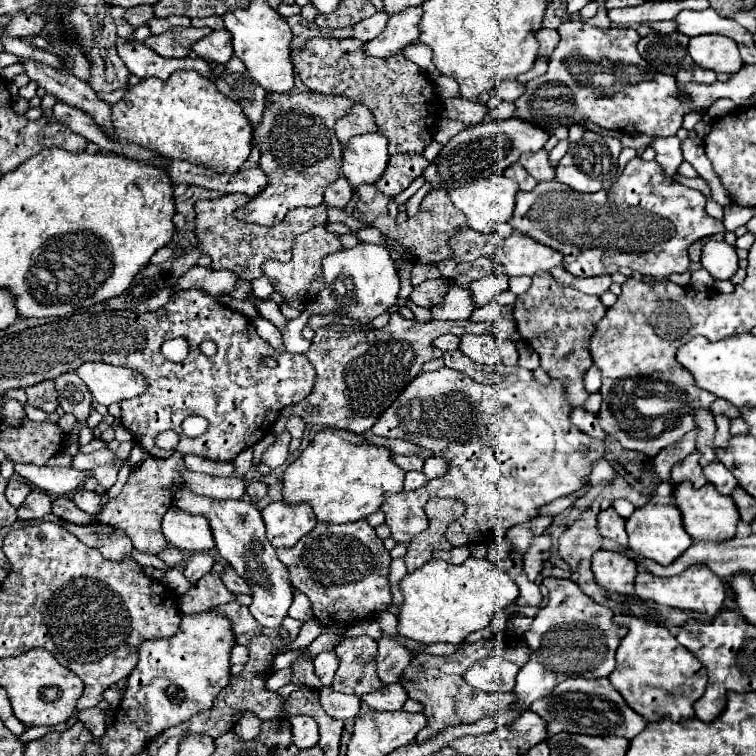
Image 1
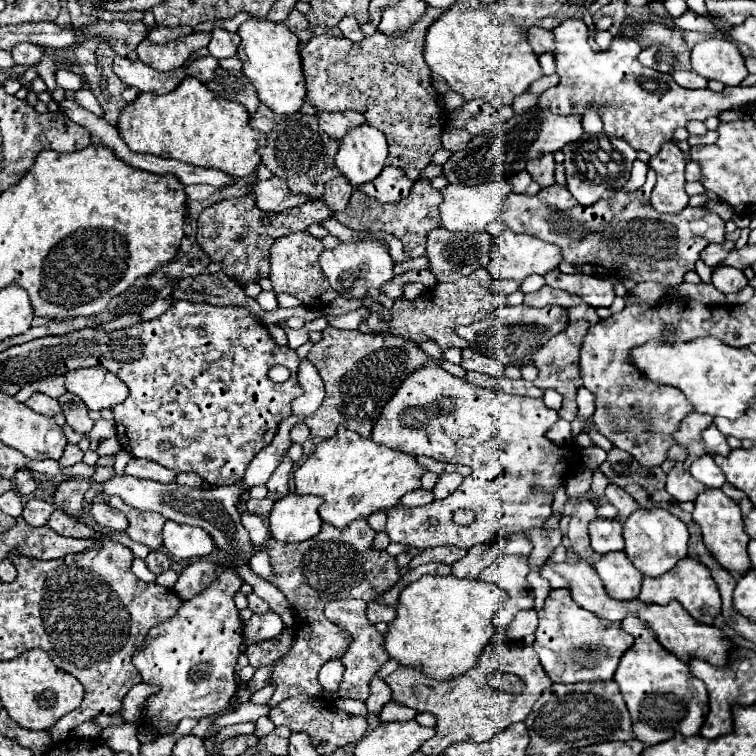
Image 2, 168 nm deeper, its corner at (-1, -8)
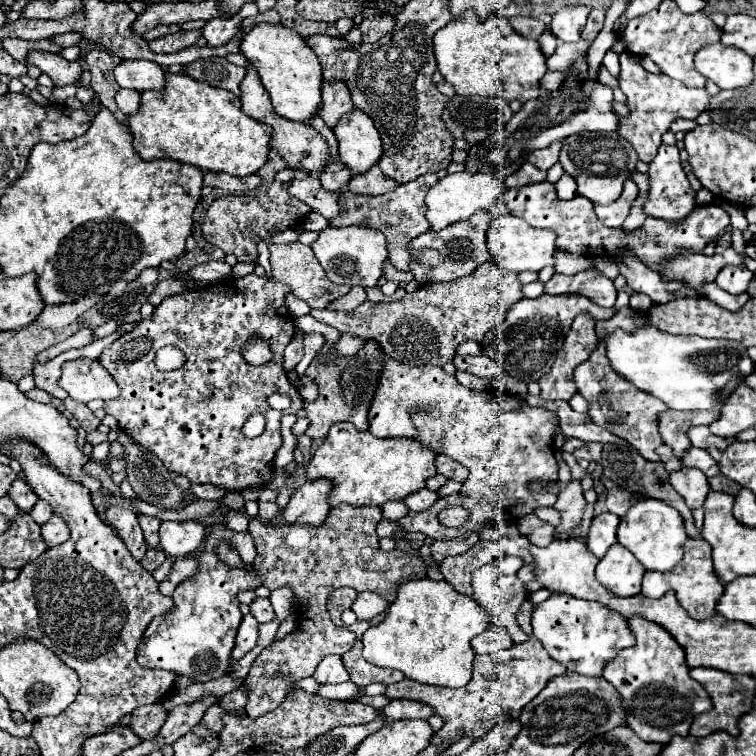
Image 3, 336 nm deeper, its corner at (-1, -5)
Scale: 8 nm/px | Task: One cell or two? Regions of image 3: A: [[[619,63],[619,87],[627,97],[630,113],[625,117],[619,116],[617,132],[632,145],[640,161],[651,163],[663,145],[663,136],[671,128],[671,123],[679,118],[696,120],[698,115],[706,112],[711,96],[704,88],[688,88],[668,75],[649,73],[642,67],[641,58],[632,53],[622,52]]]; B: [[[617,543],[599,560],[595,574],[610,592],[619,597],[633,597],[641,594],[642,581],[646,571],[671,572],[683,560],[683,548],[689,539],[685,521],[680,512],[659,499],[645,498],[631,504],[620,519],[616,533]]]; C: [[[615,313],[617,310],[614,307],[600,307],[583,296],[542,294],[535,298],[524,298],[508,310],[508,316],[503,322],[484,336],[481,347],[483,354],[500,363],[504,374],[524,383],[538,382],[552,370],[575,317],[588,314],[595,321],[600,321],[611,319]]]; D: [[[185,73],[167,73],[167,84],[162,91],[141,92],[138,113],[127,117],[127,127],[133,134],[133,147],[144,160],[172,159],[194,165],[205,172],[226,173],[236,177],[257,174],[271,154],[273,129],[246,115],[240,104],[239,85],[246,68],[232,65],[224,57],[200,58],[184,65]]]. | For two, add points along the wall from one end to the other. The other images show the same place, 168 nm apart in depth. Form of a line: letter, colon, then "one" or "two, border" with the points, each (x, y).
A: one
B: two, border (617, 542), (625, 546), (646, 570)
C: one
D: two, border (184, 73), (197, 80), (207, 82), (212, 86), (231, 90), (238, 96)

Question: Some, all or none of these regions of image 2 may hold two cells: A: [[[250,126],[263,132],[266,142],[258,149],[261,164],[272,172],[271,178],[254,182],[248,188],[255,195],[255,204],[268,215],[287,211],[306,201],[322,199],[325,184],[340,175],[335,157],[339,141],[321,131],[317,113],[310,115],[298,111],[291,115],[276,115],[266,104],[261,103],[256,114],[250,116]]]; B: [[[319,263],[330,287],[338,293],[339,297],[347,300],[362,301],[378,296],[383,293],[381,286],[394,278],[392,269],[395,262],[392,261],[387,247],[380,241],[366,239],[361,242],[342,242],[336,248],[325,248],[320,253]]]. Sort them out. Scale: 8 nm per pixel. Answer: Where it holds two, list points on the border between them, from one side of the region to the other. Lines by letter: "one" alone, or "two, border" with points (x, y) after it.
A: two, border (273, 176), (284, 179), (291, 192), (298, 192), (309, 200)
B: one

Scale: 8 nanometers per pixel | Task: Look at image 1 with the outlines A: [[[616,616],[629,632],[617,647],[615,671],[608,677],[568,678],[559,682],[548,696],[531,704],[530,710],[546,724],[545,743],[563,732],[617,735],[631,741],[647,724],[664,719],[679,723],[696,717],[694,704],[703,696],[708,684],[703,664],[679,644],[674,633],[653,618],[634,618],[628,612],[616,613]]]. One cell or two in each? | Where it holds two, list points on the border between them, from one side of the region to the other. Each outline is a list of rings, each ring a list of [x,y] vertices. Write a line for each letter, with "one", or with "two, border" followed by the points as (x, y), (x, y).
A: two, border (608, 677), (614, 689), (647, 723)

